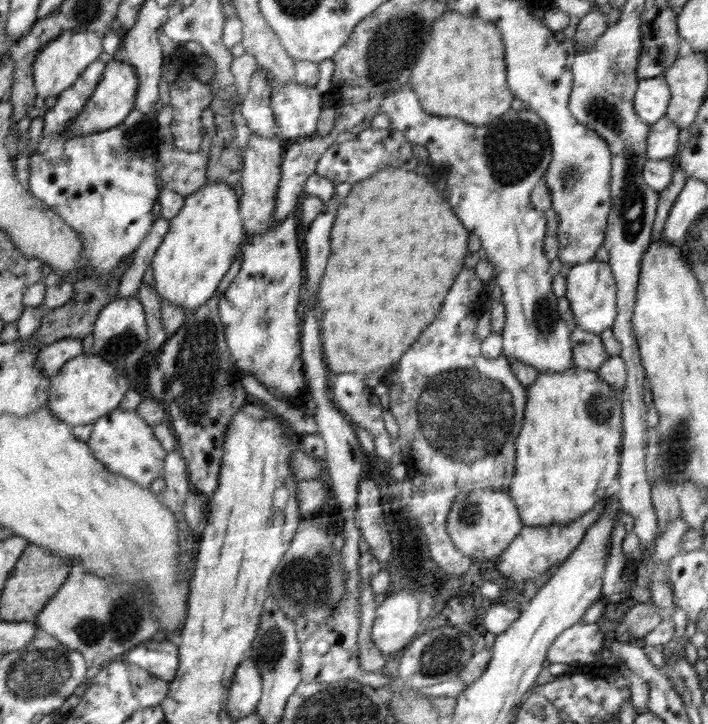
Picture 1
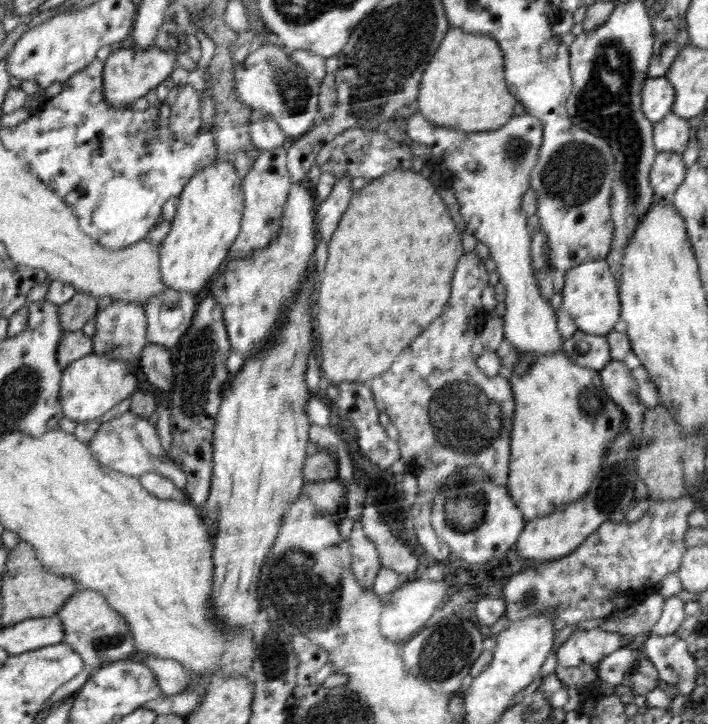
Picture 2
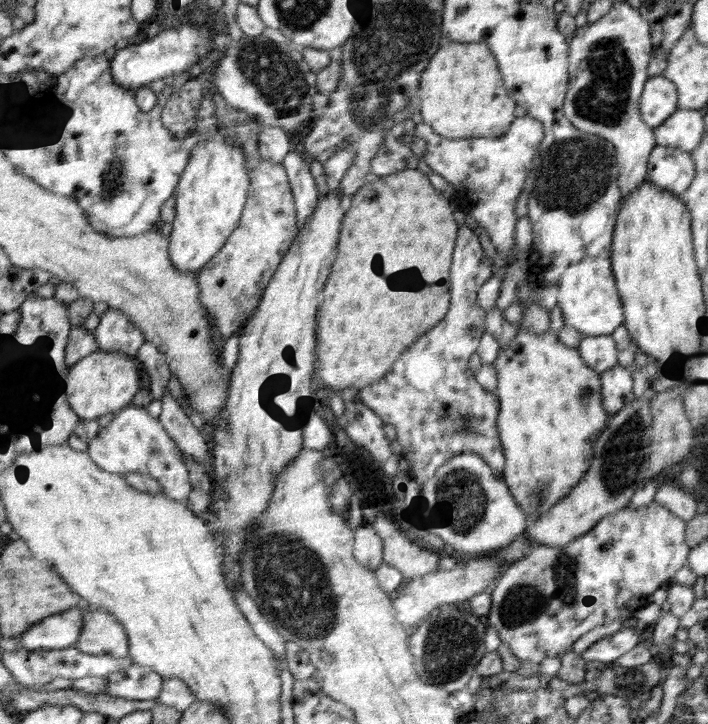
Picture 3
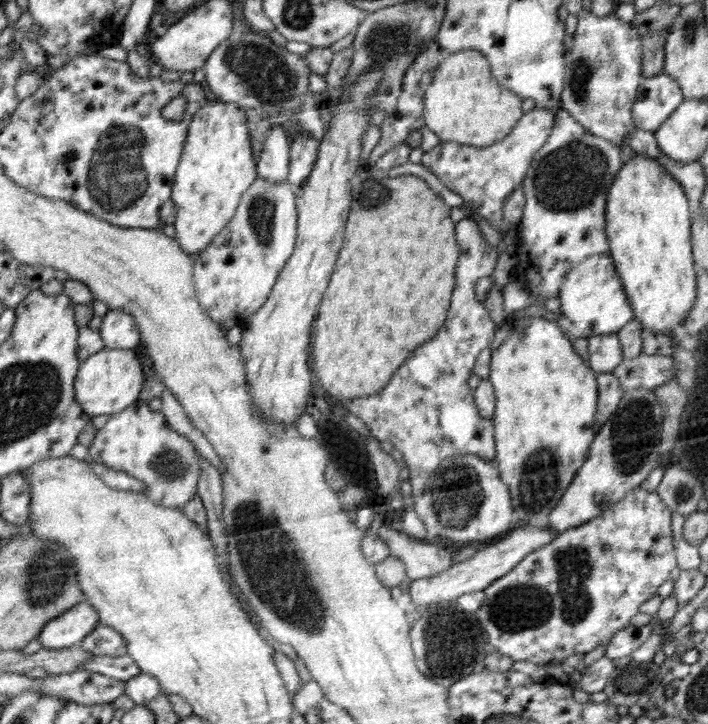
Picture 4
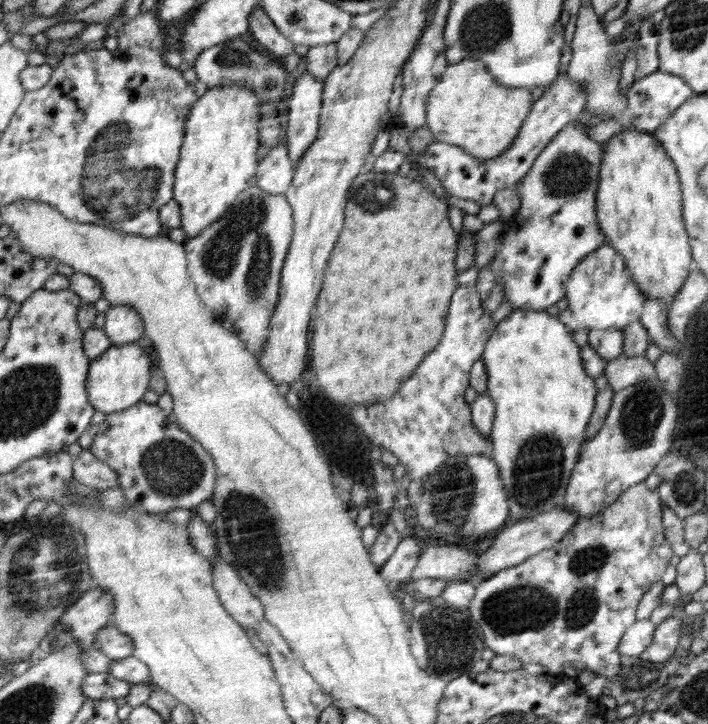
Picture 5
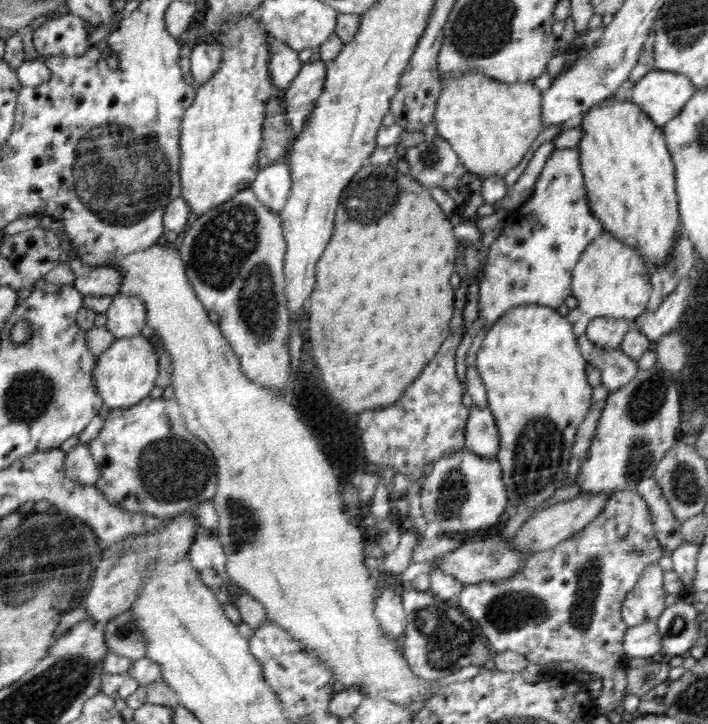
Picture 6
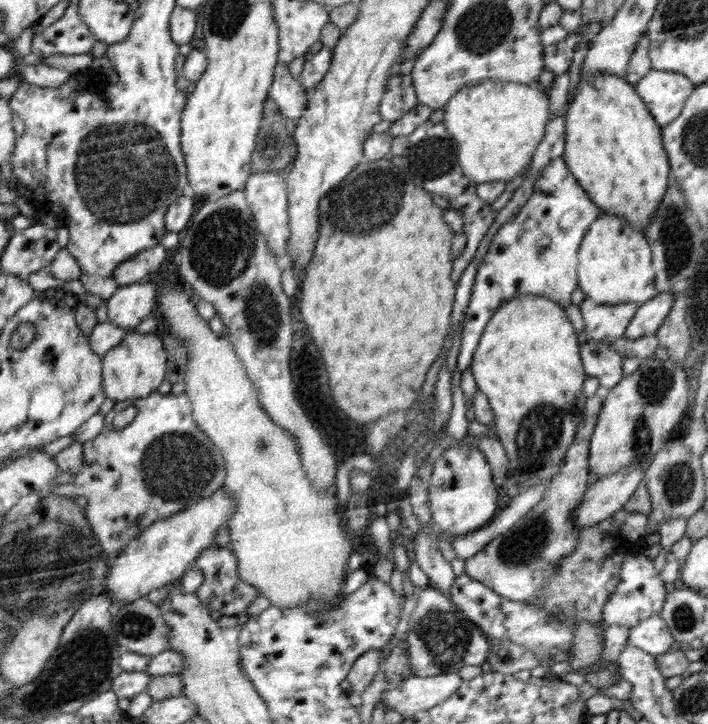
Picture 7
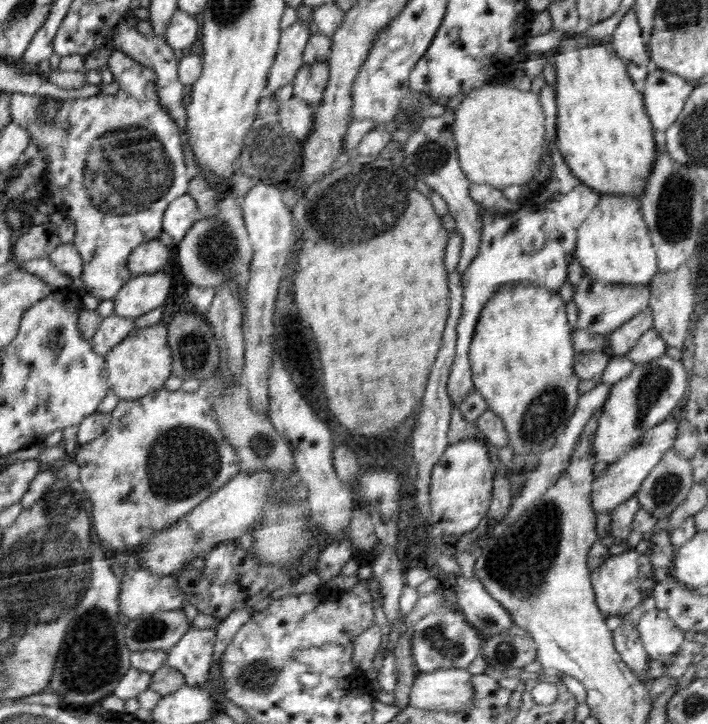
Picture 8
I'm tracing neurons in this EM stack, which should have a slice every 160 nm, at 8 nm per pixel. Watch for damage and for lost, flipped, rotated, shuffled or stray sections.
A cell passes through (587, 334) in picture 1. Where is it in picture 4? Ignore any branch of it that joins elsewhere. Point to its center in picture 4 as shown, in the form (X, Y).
(605, 352)

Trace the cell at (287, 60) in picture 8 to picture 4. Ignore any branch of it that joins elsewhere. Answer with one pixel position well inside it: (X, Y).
(302, 12)

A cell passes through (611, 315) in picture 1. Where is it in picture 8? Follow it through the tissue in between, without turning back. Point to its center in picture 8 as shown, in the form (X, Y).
(615, 248)

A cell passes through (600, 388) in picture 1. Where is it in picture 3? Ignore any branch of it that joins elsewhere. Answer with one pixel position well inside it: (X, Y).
(552, 409)

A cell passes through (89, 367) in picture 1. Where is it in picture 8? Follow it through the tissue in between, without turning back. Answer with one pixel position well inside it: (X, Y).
(141, 364)

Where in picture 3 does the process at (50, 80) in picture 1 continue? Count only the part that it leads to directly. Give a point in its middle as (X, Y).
(73, 21)

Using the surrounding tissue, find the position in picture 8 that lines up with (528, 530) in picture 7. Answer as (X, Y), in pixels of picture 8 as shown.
(528, 530)

